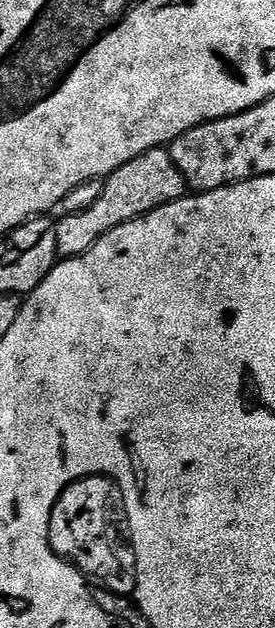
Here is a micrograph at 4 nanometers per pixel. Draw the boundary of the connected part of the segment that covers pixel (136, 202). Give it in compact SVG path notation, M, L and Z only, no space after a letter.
M153 148L139 158L121 165L109 173L104 184L105 189L102 190L101 197L90 208L73 212L70 216L56 221L55 242L58 257L85 255L111 230L138 220L140 216L154 212L159 206L169 204L172 200L179 200L187 192L183 174L177 169L175 162L171 162L171 154L165 148Z

